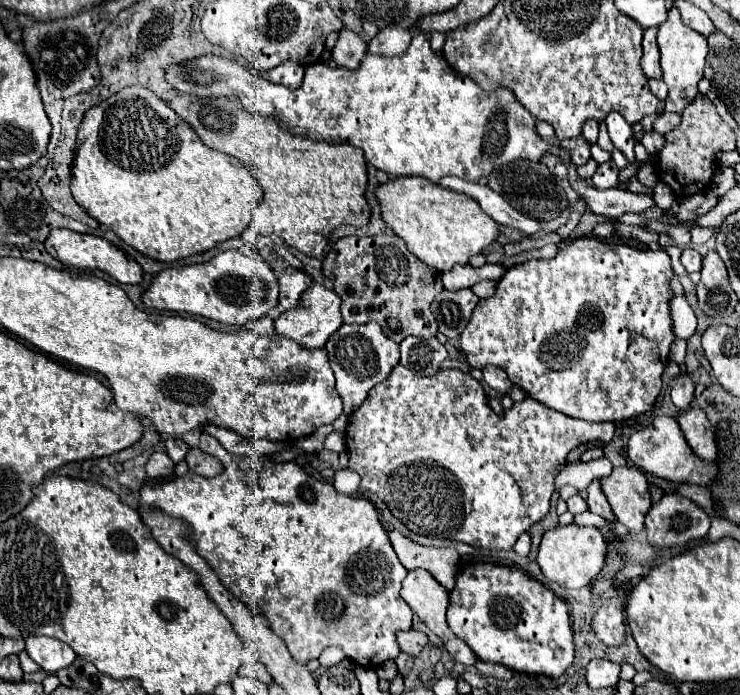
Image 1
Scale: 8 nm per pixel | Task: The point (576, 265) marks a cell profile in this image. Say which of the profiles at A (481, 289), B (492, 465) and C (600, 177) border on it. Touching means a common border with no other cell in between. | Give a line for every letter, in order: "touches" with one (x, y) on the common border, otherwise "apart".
A: touches (491, 295)
B: touches (567, 414)
C: apart

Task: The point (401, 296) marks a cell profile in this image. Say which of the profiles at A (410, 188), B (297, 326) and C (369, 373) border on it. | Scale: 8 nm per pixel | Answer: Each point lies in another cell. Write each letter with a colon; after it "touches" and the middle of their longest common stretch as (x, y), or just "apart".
A: touches (412, 252)
B: touches (340, 305)
C: touches (378, 324)

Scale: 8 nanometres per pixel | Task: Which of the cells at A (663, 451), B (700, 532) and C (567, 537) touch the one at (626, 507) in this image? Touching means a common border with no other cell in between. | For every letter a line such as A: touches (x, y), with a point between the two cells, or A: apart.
A: touches (638, 468)
B: touches (645, 516)
C: apart

